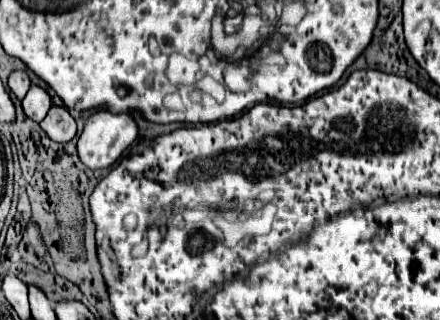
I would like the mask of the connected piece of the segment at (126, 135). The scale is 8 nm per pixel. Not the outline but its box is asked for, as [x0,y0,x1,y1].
[78,109,138,169]

